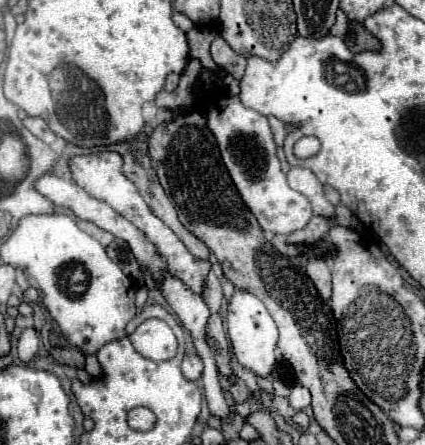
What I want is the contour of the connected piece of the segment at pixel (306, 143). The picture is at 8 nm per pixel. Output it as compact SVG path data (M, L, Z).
M304 136L294 144L296 158L310 158L318 154L318 150L320 150L320 140L316 140L316 136Z

